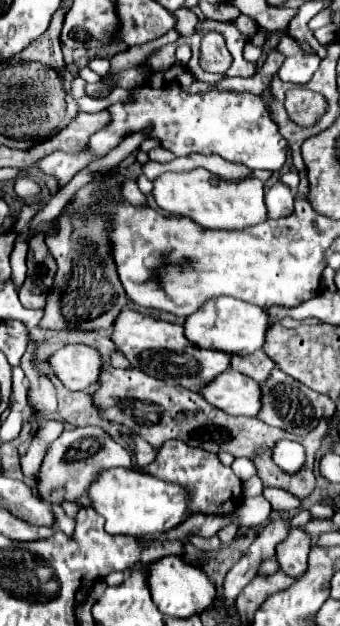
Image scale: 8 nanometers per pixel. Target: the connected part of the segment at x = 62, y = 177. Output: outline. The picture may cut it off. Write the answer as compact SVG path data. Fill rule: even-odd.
M174 64L166 70L156 70L150 74L148 82L130 90L130 102L118 102L108 106L110 122L100 132L90 136L88 148L78 154L52 150L36 162L36 168L42 174L54 176L58 186L64 188L76 172L98 160L112 148L116 148L126 136L134 132L148 132L148 138L160 142L164 150L170 150L174 156L190 154L218 154L228 162L240 162L252 170L280 170L286 162L288 142L282 138L282 156L280 156L280 132L270 112L266 110L260 96L250 92L222 90L216 84L200 82L188 66Z

